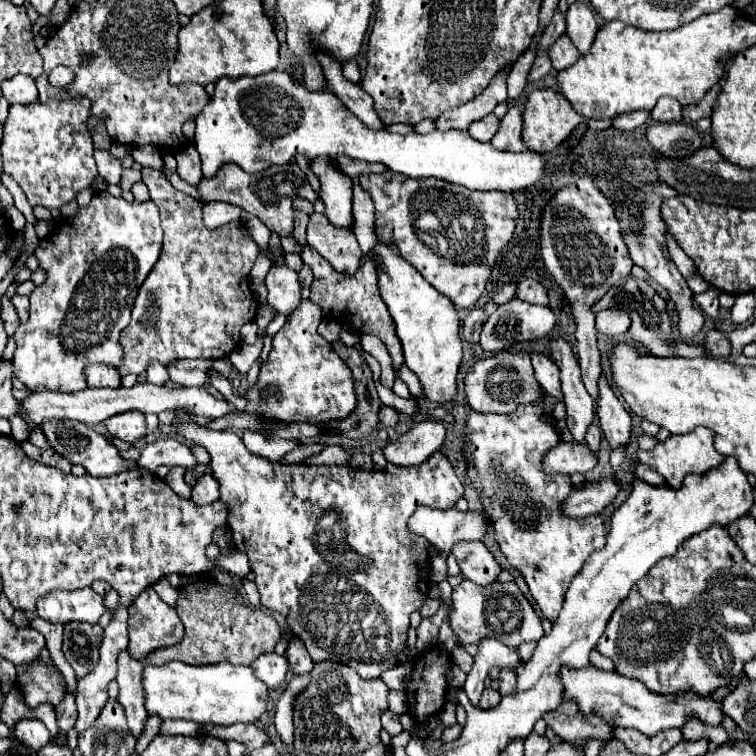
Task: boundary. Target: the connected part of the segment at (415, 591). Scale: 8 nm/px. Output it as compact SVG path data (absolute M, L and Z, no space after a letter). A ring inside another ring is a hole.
M184 408L176 410L174 422L172 426L192 444L206 448L206 452L210 454L210 468L212 468L212 476L216 478L218 486L220 486L220 502L226 504L228 508L228 526L232 532L232 540L234 540L234 548L238 552L244 552L250 560L250 570L256 576L256 586L260 592L260 602L266 610L270 612L278 612L286 618L288 628L292 630L292 634L300 640L304 640L304 646L308 650L308 654L312 656L314 662L322 662L322 660L332 660L332 662L342 662L348 664L350 668L354 668L362 678L380 678L384 670L388 670L388 666L398 664L398 652L402 652L406 648L406 632L410 628L410 614L420 610L426 596L428 596L428 570L430 570L430 542L424 540L422 536L414 534L408 528L408 518L416 512L418 506L430 506L430 508L452 508L458 498L464 496L464 486L460 482L460 478L454 472L454 466L450 464L450 460L440 454L434 452L428 460L424 460L418 466L396 466L396 464L386 464L384 470L360 470L360 468L350 468L350 466L304 466L304 464L274 464L264 456L252 454L242 438L234 432L226 432L226 430L210 430L202 424L198 424L194 420L194 416L190 412L186 412Z

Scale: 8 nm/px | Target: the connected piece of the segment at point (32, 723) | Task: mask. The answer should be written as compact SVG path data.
M30 718L18 720L14 724L14 736L18 740L24 740L32 748L42 748L52 740L50 732L46 730L46 726L40 720L34 720L34 718L32 720Z

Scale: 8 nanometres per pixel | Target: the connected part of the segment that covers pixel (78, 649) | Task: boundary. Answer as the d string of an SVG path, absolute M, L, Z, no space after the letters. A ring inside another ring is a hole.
M64 624L62 652L76 672L76 678L86 676L98 664L98 648L104 638L100 624Z

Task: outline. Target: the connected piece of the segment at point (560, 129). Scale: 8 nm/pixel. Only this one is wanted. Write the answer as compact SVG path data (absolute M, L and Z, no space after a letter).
M534 88L530 94L528 94L528 100L526 100L526 106L524 106L524 128L522 128L522 140L524 144L534 150L534 152L550 152L554 150L580 122L585 121L588 127L594 126L596 131L608 129L612 126L612 119L610 120L594 120L585 119L572 108L572 104L566 100L564 94L560 92L554 92L552 88Z

